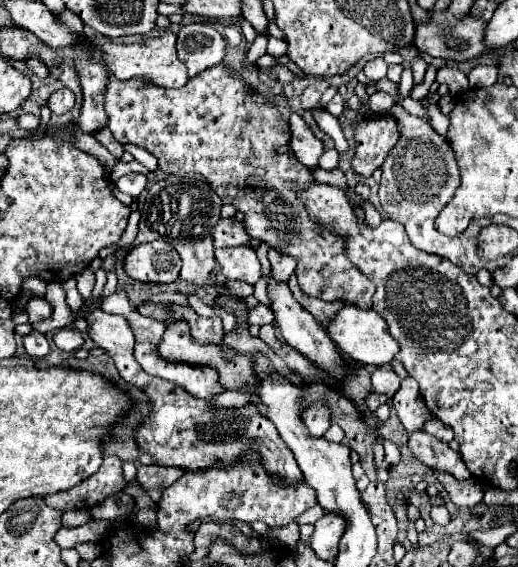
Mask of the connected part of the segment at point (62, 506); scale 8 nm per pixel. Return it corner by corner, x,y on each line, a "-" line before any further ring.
105,454
101,468
95,472
95,476
83,480
71,490
57,492
51,496
45,496
47,506
57,510
73,510
73,508
91,508
99,502
103,502
107,496
121,492
127,486
121,474
121,460
119,456

